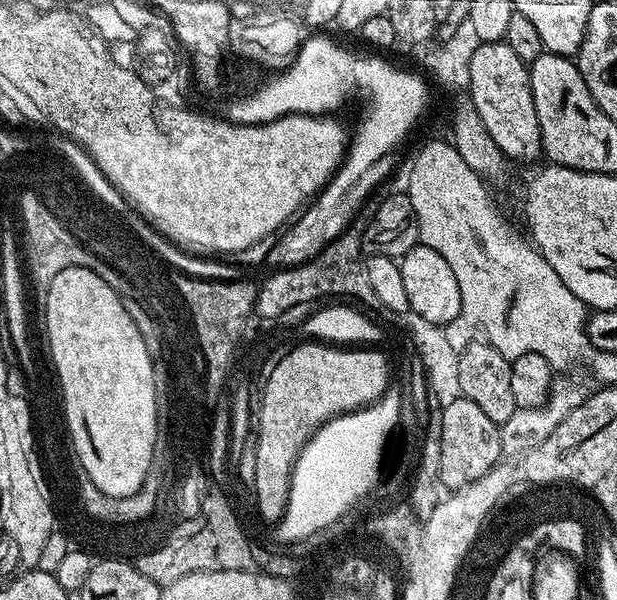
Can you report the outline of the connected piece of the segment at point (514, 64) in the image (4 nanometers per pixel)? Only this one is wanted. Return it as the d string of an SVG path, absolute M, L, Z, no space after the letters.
M505 42L479 43L469 62L467 93L478 110L478 118L482 118L482 126L486 126L490 138L509 161L532 160L542 152L529 71L529 65Z

